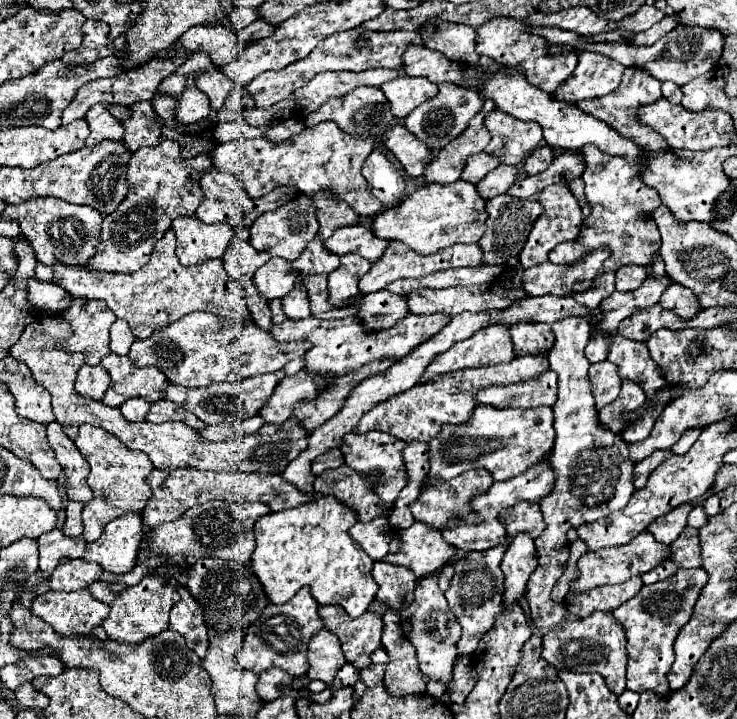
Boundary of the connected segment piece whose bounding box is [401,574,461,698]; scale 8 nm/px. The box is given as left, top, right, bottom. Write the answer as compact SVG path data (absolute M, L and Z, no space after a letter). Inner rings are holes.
M435 574L419 580L415 588L413 604L401 612L401 624L403 624L405 638L417 648L421 672L427 678L431 678L431 682L427 684L427 692L431 696L441 698L447 690L447 684L451 682L451 670L457 660L457 642L461 638L461 624L453 616L443 592L439 590Z

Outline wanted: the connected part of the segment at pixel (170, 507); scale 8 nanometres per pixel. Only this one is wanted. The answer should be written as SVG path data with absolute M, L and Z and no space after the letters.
M179 468L173 472L153 470L149 476L149 486L153 488L153 498L143 510L143 524L155 528L167 520L177 520L185 510L205 504L209 500L225 500L225 502L263 502L273 512L289 510L301 506L309 500L315 500L317 494L303 494L293 484L283 480L281 476L265 476L261 472L253 472L249 476L241 476L237 472L221 474L221 472L201 472L191 468Z

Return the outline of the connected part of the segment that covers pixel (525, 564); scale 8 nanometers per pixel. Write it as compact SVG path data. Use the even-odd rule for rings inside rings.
M517 534L505 552L503 558L503 574L505 574L505 594L503 604L505 608L511 608L515 602L519 602L527 592L527 580L531 572L537 568L537 552L531 536Z

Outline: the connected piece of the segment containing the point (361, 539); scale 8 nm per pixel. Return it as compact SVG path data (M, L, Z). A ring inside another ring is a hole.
M379 516L375 520L371 520L369 524L365 522L357 522L353 525L349 534L357 542L363 546L363 550L377 562L383 556L387 556L389 552L389 542L393 540L393 526L389 524L387 516Z

